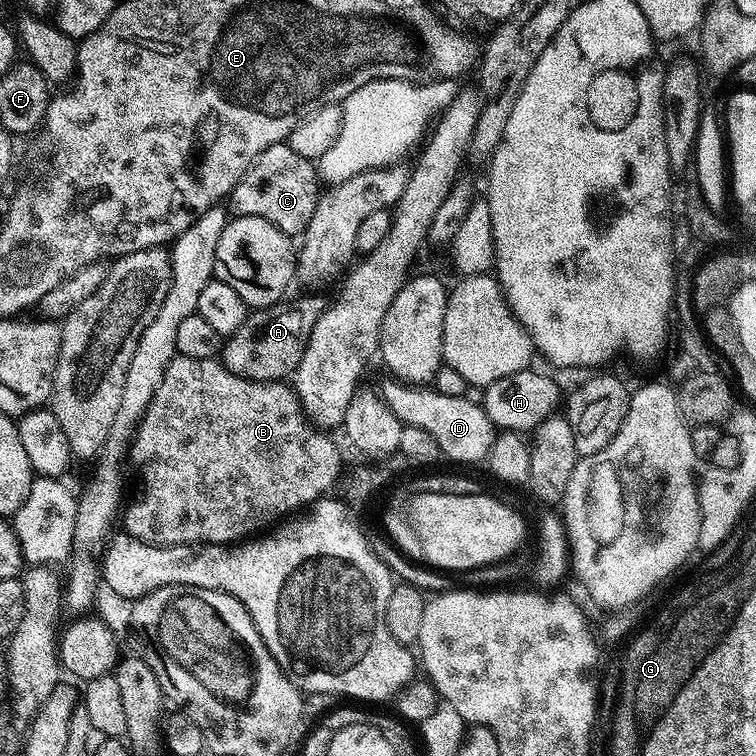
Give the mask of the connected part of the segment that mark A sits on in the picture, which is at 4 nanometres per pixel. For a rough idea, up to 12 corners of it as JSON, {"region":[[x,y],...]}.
{"region":[[320,294],[249,311],[224,368],[283,381],[326,307]]}

